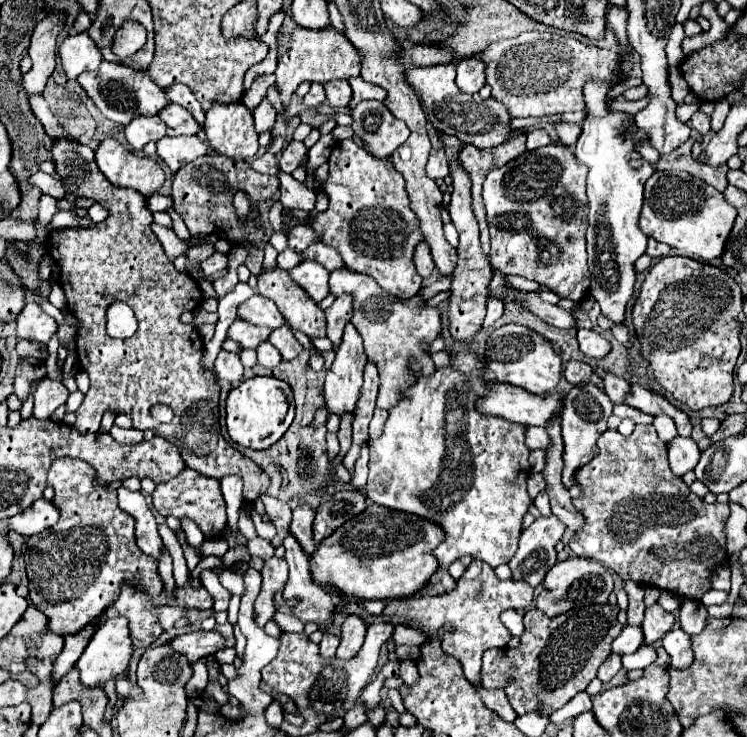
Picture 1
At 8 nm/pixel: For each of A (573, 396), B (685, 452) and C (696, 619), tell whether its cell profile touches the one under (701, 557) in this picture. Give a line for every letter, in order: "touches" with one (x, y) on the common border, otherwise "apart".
A: touches (590, 459)
B: touches (669, 464)
C: touches (692, 598)

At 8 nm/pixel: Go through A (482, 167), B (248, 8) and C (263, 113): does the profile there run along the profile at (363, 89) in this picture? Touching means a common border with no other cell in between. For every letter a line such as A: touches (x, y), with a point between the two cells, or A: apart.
A: apart
B: apart
C: apart

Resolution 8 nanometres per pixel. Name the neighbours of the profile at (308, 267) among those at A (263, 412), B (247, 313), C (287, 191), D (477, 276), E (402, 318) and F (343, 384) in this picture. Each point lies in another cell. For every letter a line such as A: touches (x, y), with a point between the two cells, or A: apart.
A: apart
B: apart
C: apart
D: apart
E: touches (328, 283)
F: apart

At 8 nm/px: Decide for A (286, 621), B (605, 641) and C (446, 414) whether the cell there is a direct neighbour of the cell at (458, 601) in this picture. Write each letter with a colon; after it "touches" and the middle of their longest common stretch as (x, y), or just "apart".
A: apart
B: touches (481, 660)
C: touches (484, 562)

